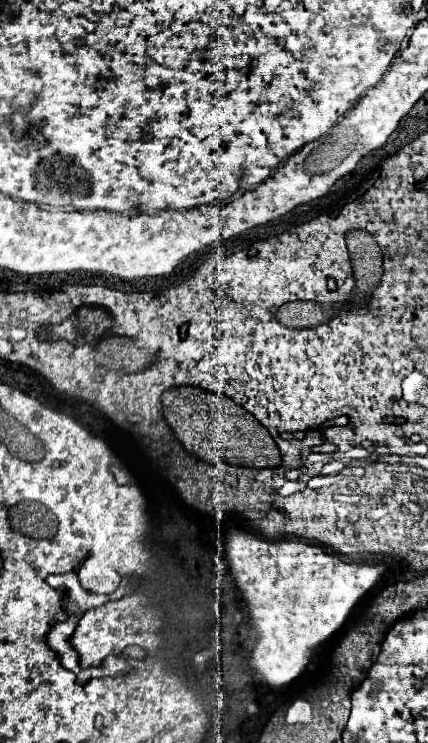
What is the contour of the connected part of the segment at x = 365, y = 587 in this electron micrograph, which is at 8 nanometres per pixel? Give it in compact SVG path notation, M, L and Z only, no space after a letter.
M232 530L228 534L228 560L234 570L234 578L248 598L248 608L252 616L252 626L260 634L258 644L250 652L250 666L262 674L262 678L272 686L282 686L292 682L296 676L302 674L306 668L314 648L328 640L342 624L346 622L348 614L354 604L376 584L380 574L384 572L384 564L346 564L336 554L326 554L322 548L290 540L284 542L268 542L260 536L252 536L240 530Z

